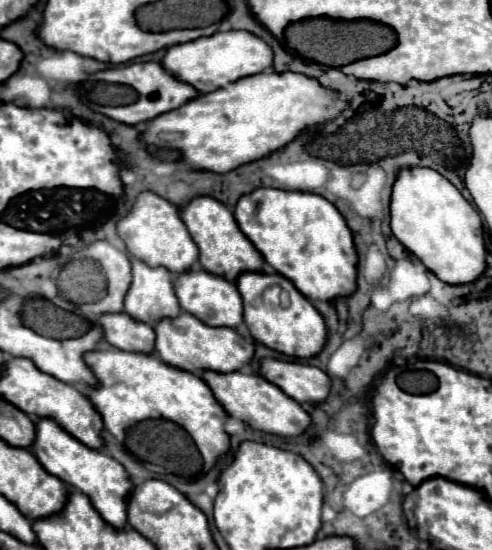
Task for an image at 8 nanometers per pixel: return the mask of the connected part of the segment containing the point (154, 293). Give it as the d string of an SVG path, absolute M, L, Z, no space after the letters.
M133 260L133 282L125 296L125 312L133 316L139 322L145 322L149 326L157 324L163 318L173 318L181 314L179 300L175 296L173 288L173 274L167 268L151 268L141 260Z

